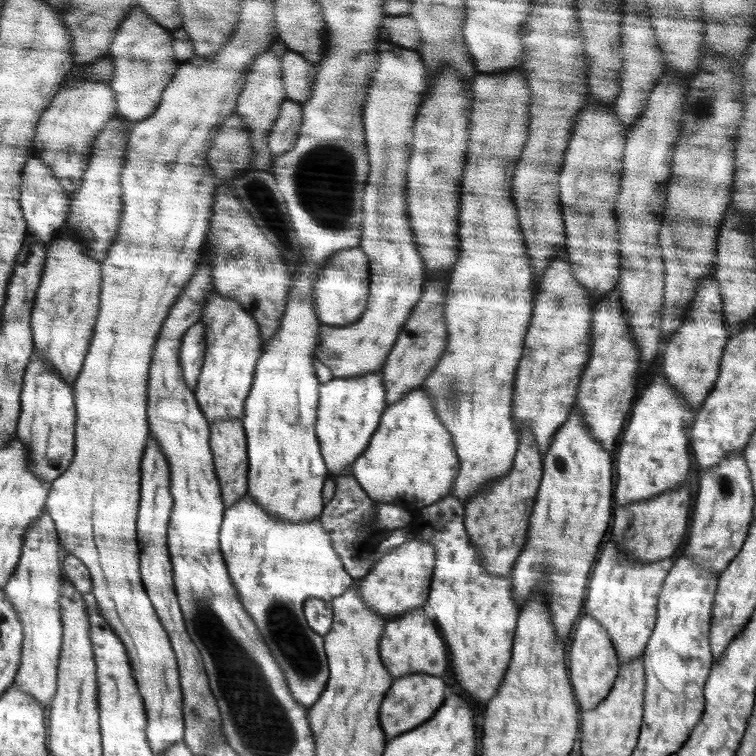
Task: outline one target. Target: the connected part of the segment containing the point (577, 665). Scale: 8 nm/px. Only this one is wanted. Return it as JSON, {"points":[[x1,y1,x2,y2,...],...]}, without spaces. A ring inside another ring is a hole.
{"points":[[585,613,574,630,569,647,569,665,572,668,572,684,575,686,576,697,584,710,592,710,603,701,615,686,619,674,619,662,616,657,614,643,606,631,606,627,598,619]]}

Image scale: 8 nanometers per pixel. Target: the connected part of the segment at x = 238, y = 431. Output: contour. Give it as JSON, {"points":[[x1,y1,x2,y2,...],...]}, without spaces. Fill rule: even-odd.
{"points":[[238,418,211,424,211,446,215,454,216,471,218,471,220,482,223,484,224,506,226,507,236,504,236,501,247,494,247,438,242,424,243,420]]}

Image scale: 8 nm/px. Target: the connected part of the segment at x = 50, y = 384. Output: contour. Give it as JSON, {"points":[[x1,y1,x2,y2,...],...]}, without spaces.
{"points":[[36,352,26,373,23,413,19,424,18,435,32,450,34,473,52,482,66,474,77,453,79,414,75,383,64,379,64,375,54,370,46,357]]}

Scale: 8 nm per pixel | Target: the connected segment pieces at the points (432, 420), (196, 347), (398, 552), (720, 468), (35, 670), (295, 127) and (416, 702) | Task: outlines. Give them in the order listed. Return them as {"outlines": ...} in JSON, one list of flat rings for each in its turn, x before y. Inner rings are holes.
{"outlines":[[[420,386,408,391,399,401,387,405,382,421,367,447,368,450,364,450,352,463,352,475,373,501,395,504,406,509,410,506,424,509,442,500,442,496,450,494,460,462,452,444,452,434,438,420,439,415,436,414,435,406,432,405,431,396,432,394,428,394,428,391]],[[200,321,195,324,184,337,182,345,182,368,184,368,184,378,187,379,188,386,192,390,198,390,200,378,208,356,208,330,206,324]],[[415,536,385,554,377,560,365,577,360,579,360,597,364,603,376,613,390,620,418,607,424,606,428,600,432,574,434,570,436,549,432,543,422,541]],[[730,451,722,457,720,464,700,472,698,497,692,512,692,526,684,555,720,576,732,560,739,556,754,523,753,490,743,451]],[[46,508,44,514,32,524,32,529,28,530,23,559,20,560,19,569,6,588,8,599,14,603,26,633,23,662,16,678,16,685,36,695,36,698,49,707,59,692,60,659,65,643,64,608,60,604,65,574,59,556,60,544,56,521]],[[292,99,283,102,282,112,268,137,268,146,274,156,284,154,294,147,294,143,300,135,299,130,302,124,301,105]],[[416,673,394,680,379,711,380,726,383,727,387,740,392,740,422,725,424,721,431,720,444,702,444,692,446,684,438,675]]]}

